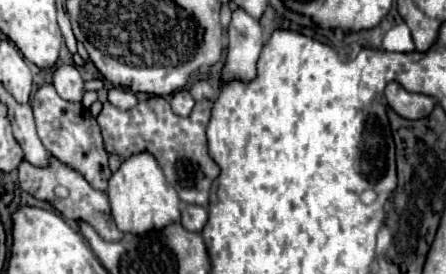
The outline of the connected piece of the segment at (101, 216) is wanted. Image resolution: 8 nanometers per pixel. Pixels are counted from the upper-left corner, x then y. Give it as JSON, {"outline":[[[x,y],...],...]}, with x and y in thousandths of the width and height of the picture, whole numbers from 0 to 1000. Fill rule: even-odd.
{"outline":[[[114,573],[114,595],[110,609],[101,617],[83,617],[74,609],[70,595],[52,588],[43,602],[43,668],[47,668],[47,690],[61,697],[65,712],[74,712],[78,726],[92,726],[92,734],[105,734],[114,741],[132,777],[141,777],[146,799],[159,799],[159,807],[195,807],[200,821],[209,821],[209,836],[235,872],[235,880],[271,880],[276,872],[276,850],[262,836],[253,792],[249,792],[249,763],[244,763],[244,734],[240,734],[240,712],[231,697],[217,697],[209,690],[191,653],[186,639],[177,639],[173,624],[164,624],[159,609],[132,595],[128,580]]]}

